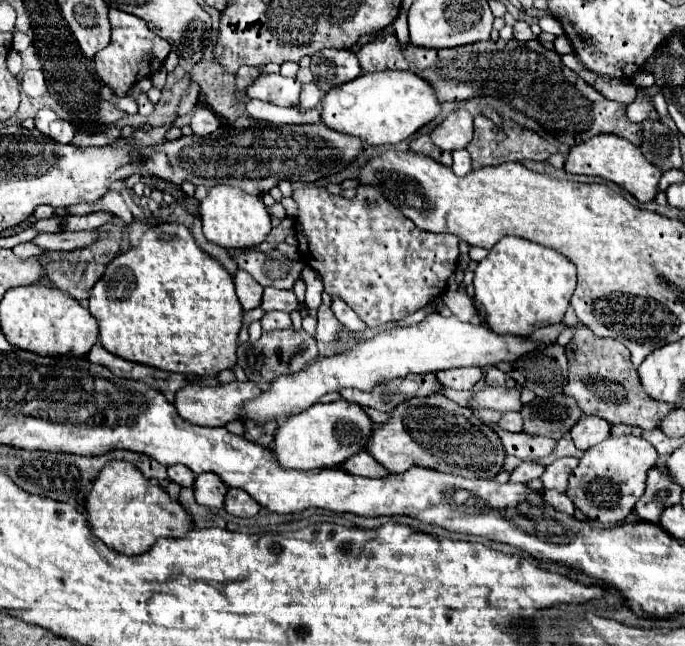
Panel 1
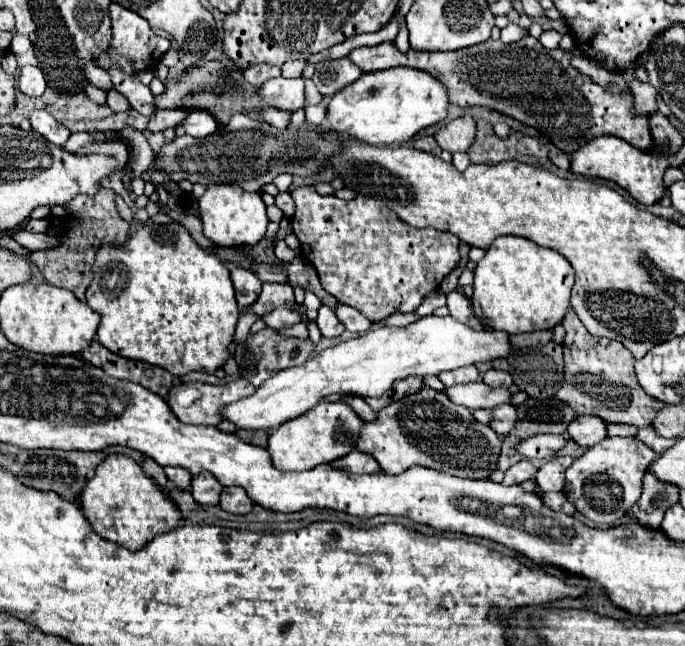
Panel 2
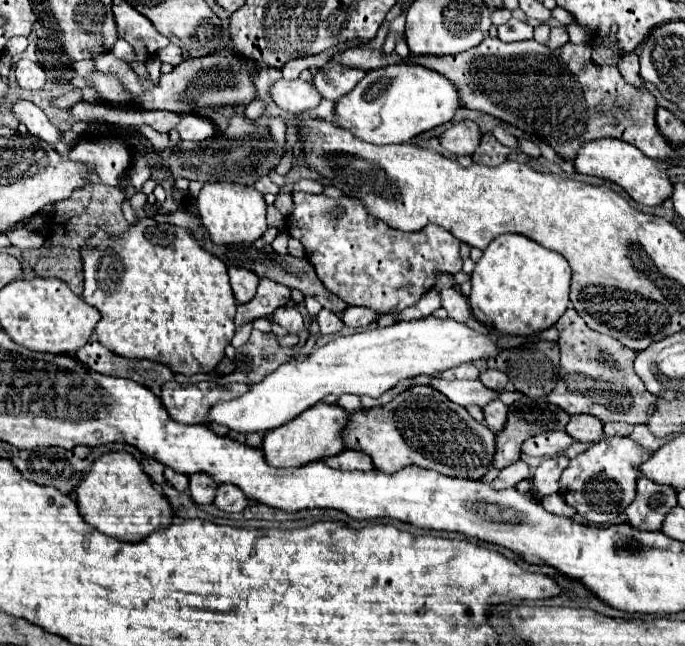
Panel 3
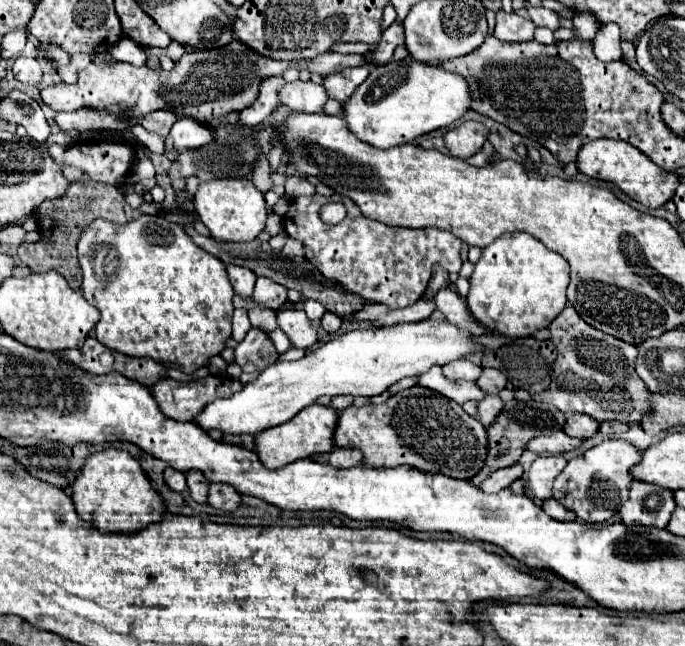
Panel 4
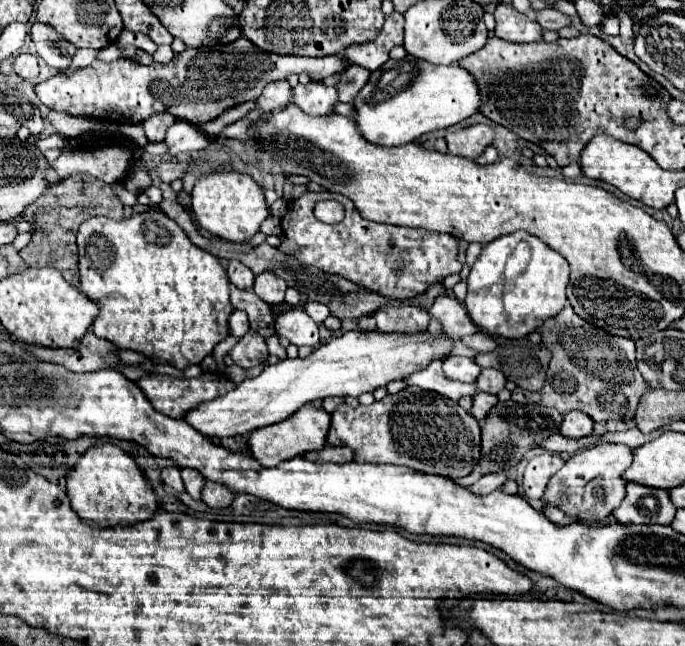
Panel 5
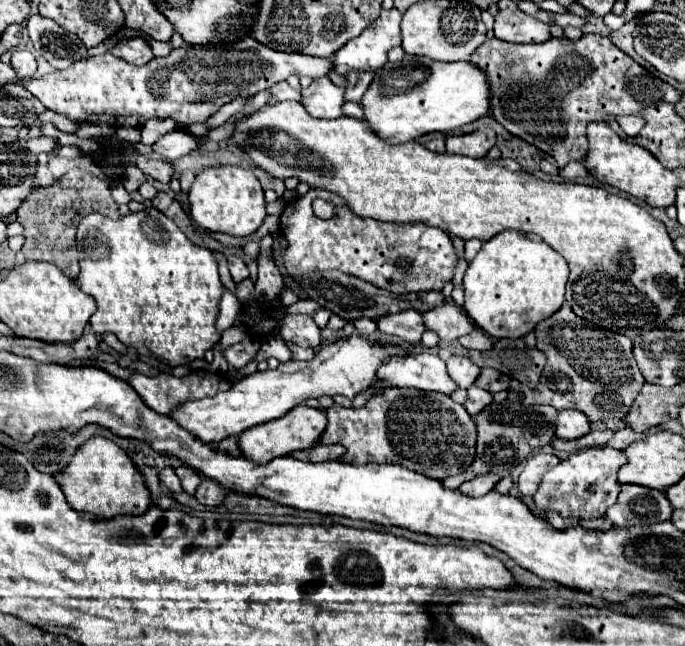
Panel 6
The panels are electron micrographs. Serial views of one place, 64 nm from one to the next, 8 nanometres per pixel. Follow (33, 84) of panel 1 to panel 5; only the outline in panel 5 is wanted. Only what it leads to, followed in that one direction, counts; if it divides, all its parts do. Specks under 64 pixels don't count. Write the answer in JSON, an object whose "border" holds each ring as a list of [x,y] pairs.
{"border":[[[18,54],[14,58],[14,72],[24,80],[34,80],[38,76],[38,62],[32,54]]]}

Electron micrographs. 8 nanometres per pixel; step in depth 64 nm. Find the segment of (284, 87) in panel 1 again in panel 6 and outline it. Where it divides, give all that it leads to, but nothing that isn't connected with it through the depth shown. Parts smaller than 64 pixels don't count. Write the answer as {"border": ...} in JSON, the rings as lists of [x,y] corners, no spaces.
{"border":[[[328,76],[313,80],[308,88],[300,90],[302,94],[302,106],[306,112],[314,118],[336,118],[342,116],[342,104],[344,104],[344,88],[334,86]]]}

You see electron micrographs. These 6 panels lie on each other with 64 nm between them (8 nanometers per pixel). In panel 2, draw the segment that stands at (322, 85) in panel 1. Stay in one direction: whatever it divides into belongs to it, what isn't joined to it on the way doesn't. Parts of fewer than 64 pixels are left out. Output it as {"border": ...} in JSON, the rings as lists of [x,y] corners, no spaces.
{"border":[[[328,58],[318,62],[314,72],[314,84],[318,86],[320,94],[324,94],[324,98],[330,98],[334,92],[342,90],[344,86],[356,82],[362,76],[362,70],[348,58]]]}

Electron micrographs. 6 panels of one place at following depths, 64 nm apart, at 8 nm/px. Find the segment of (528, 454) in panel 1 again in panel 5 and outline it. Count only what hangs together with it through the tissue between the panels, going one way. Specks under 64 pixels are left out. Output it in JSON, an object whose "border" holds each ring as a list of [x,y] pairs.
{"border":[[[552,434],[548,436],[548,440],[542,440],[540,442],[540,448],[544,450],[550,450],[550,452],[570,452],[574,454],[574,450],[582,450],[582,448],[588,448],[590,444],[596,444],[600,436],[586,436],[586,438],[566,438],[566,436],[560,436],[560,434]]]}

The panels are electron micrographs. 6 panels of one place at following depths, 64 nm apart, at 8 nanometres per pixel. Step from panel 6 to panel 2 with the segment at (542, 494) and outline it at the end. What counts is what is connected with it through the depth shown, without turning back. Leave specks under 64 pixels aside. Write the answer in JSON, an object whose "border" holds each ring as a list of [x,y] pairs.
{"border":[[[604,438],[600,444],[588,448],[566,470],[564,494],[576,510],[592,522],[614,526],[640,498],[642,478],[652,460],[656,460],[656,452],[638,438]]]}

